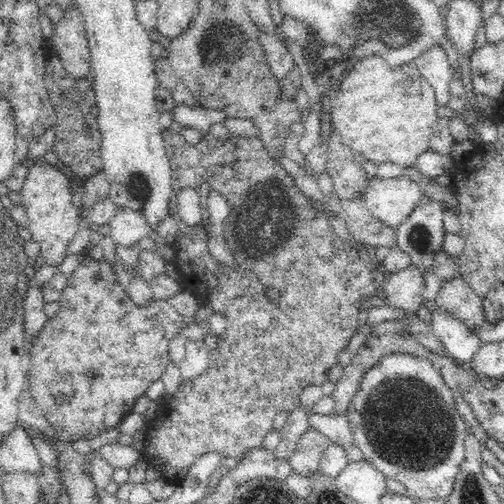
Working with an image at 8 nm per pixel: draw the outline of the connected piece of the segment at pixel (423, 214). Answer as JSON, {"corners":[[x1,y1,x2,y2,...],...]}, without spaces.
{"corners":[[422,195,410,216,405,218,396,229,397,246,408,254,411,258,411,264,423,270,424,290,422,297,425,301,434,301,437,292,441,288,442,279,434,274,434,266,432,264,434,264,434,255,442,252,446,228,443,224,446,221,442,217,444,211,440,202]]}

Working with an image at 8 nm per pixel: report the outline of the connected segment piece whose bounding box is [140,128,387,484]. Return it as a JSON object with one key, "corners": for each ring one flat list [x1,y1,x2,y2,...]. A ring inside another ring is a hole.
{"corners":[[166,128,163,130,163,141,165,142,166,155,169,158,171,173,173,174,169,214,176,220,176,224,180,231,180,235,174,243,179,254,176,265,178,267,178,284,181,287,181,292,190,292,190,294,198,300,198,308,203,306,204,302,207,302,208,305,212,307,214,313,221,314,226,318,226,331,218,337,218,347,210,354,207,370,201,376,193,376,192,379,188,379,186,384,182,384,165,406,159,408,156,418,148,423,142,435,140,444,141,450,143,451,142,457,145,459,145,462,150,462,150,465,157,469,166,481,177,484,186,478,186,474,190,471,190,467,198,458,200,458,200,456,202,456,202,454,217,452,222,456,235,458,235,460,244,458,244,455,251,449,257,448,262,444,262,441,268,432,274,430,274,419,280,411,290,412,300,406,298,396,300,396,300,393,304,388,313,385,320,387,328,380,329,370,337,364,338,355,342,350,346,350,351,338,358,332,360,302,366,297,382,296,382,286,384,286,387,274,381,268,374,269,372,267,372,254,370,252,364,250,359,251,350,241,346,241,344,238,332,238,332,236,328,236,328,234,332,232,328,219,322,218,320,211,312,207,309,197,294,185,293,178,286,172,284,167,282,167,276,159,270,158,269,153,266,151,266,147,258,136,245,137,232,134,228,139,224,140,218,139,209,132,206,132,203,133,203,138,199,143,195,146,190,146,189,143,186,143,186,140,181,134,172,133,170,128],[183,188,193,188,200,195,201,202,204,206,206,206,208,192,211,190,218,191,218,193,226,197,227,202,230,203,234,212,226,218,226,224,224,224,224,226,226,226,226,232,224,232,224,234,226,234,226,240,232,240,232,242,226,243,230,244,230,248,232,248,234,254,236,254,236,260,240,262,240,268,238,268,238,270,234,270,234,268,230,268,225,264,213,263,213,258,210,256,207,245,207,221,203,221,194,226,188,226,180,218,180,215,178,215,178,207,176,207,176,198,178,192],[203,261,212,264,214,272,210,274,210,280,214,280,214,282,212,282,214,286,208,286,201,282,195,274,196,263],[268,287,280,290,280,302,272,304,272,302,266,298,266,289]]}

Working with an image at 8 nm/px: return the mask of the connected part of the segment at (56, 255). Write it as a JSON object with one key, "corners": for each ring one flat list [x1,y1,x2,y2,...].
{"corners":[[44,160,37,161,28,168,27,176,23,181,23,187,19,194,21,204,26,207,31,239,40,246,40,256,48,266,59,267,67,253,68,244,78,230,79,211,72,202,74,190,78,188,75,179,61,167,61,165,50,165]]}

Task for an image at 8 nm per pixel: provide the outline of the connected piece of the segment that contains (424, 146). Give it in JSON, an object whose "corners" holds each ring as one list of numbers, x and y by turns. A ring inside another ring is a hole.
{"corners":[[368,55,356,61,356,68,348,74,342,84,342,94,332,98,331,110,333,129,339,133,342,144,349,146,360,161,370,161,377,165,393,162,403,166,406,172,414,169,417,159,429,151,433,127,441,121,433,86,421,75,421,72,410,62,392,68,380,55]]}

